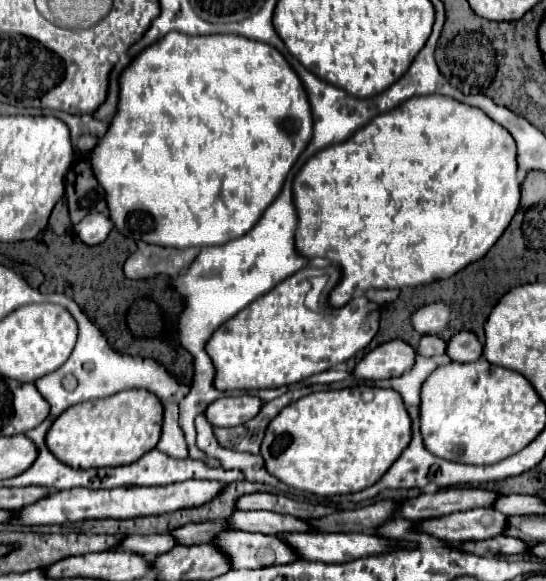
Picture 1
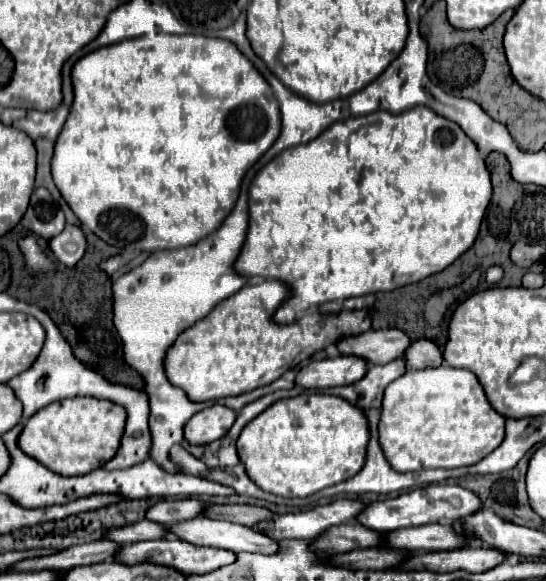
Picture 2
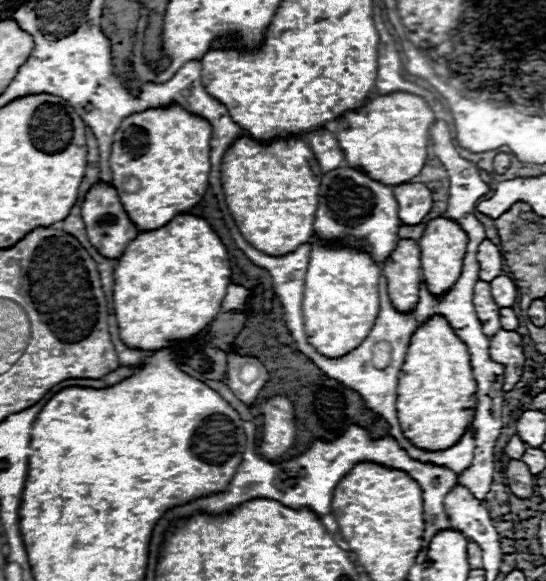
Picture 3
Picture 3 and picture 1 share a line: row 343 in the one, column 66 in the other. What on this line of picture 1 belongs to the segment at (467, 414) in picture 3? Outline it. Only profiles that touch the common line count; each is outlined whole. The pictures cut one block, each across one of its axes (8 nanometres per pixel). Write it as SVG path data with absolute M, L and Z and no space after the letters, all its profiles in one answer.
M124 390L110 398L90 400L64 410L48 430L48 448L72 468L132 464L156 448L162 432L162 404L148 390Z

